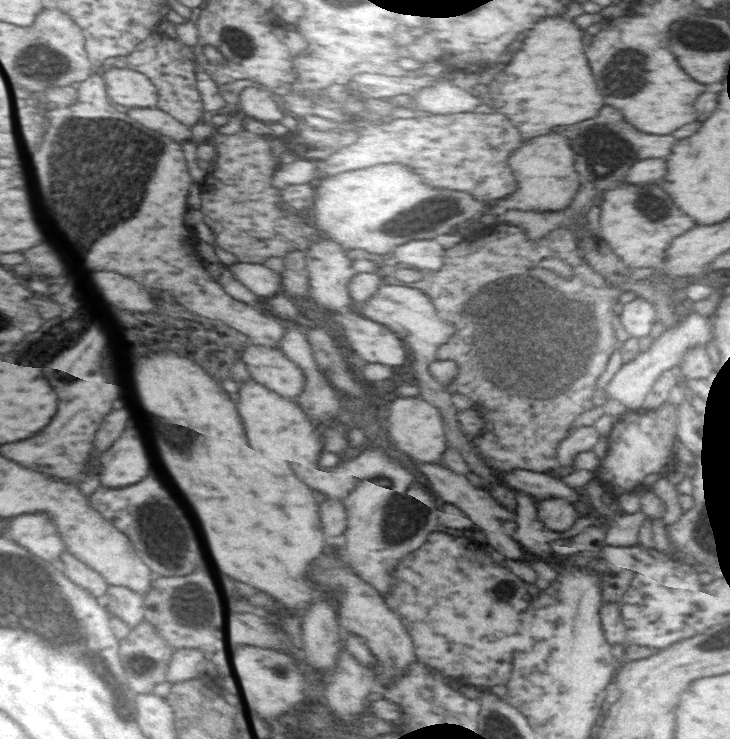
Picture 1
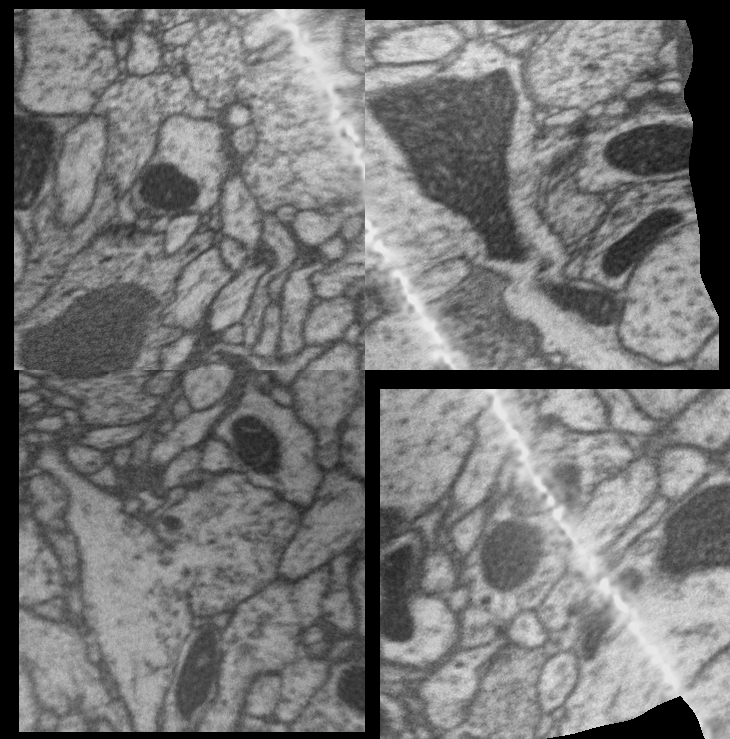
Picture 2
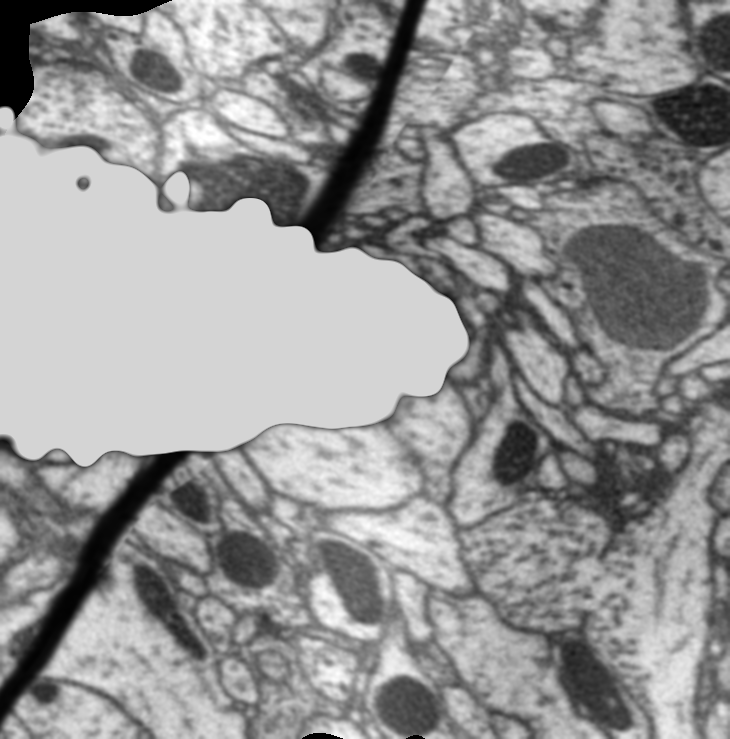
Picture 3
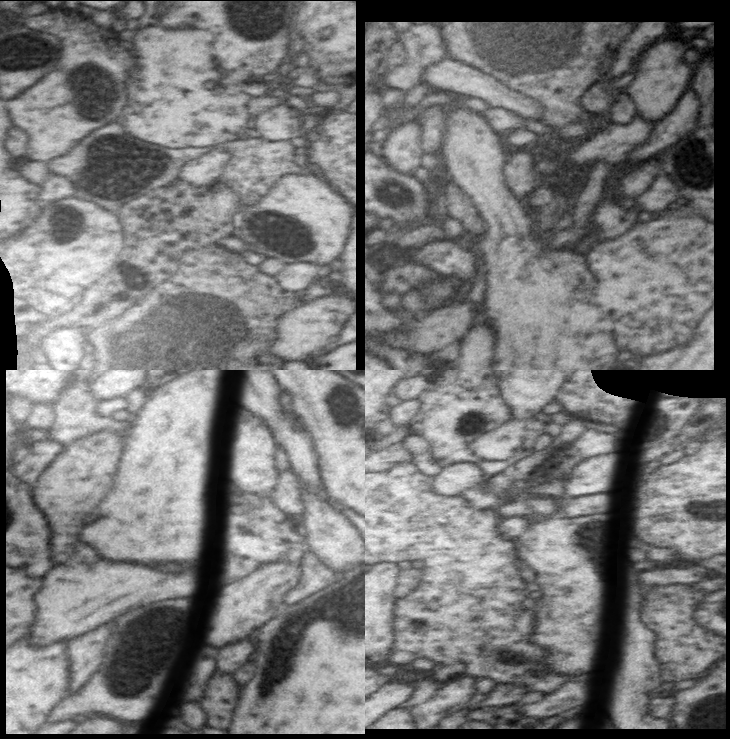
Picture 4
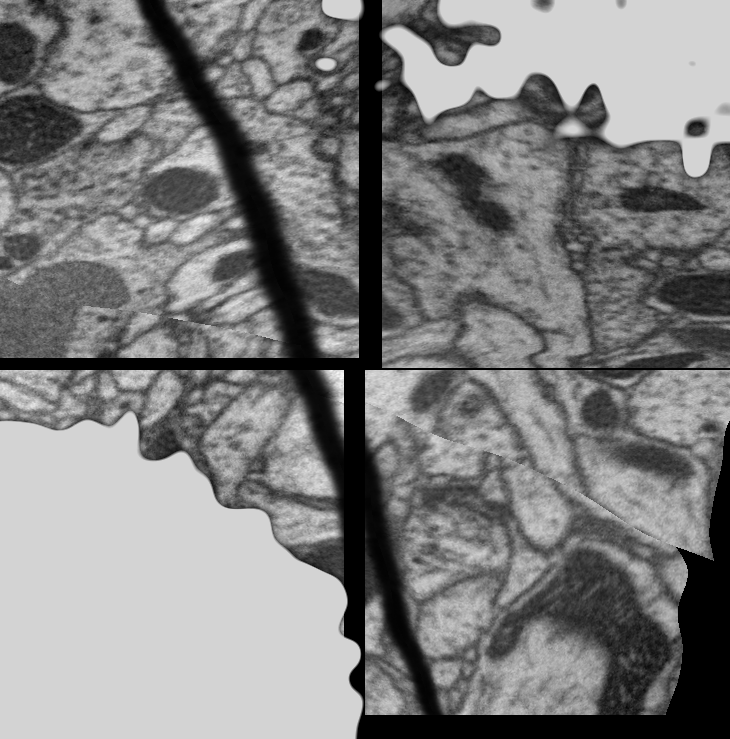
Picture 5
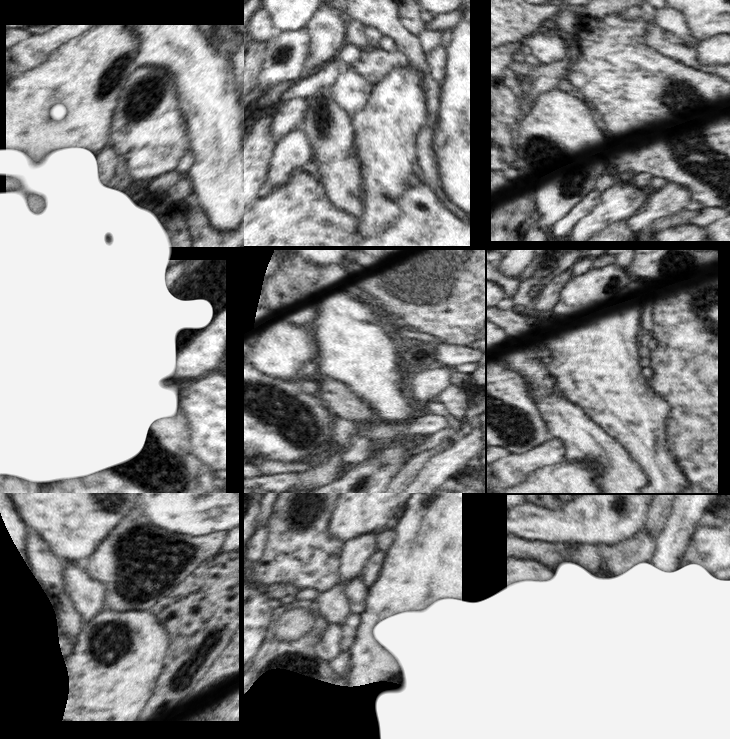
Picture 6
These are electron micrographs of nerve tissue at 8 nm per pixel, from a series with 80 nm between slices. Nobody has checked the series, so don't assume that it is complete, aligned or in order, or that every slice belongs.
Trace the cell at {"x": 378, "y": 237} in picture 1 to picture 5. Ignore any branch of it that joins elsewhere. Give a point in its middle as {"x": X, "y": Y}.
{"x": 208, "y": 170}

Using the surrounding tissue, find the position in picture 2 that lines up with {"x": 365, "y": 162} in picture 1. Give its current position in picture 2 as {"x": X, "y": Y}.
{"x": 196, "y": 114}

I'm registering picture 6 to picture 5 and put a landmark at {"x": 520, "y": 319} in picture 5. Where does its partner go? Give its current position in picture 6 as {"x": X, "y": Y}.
{"x": 614, "y": 440}

